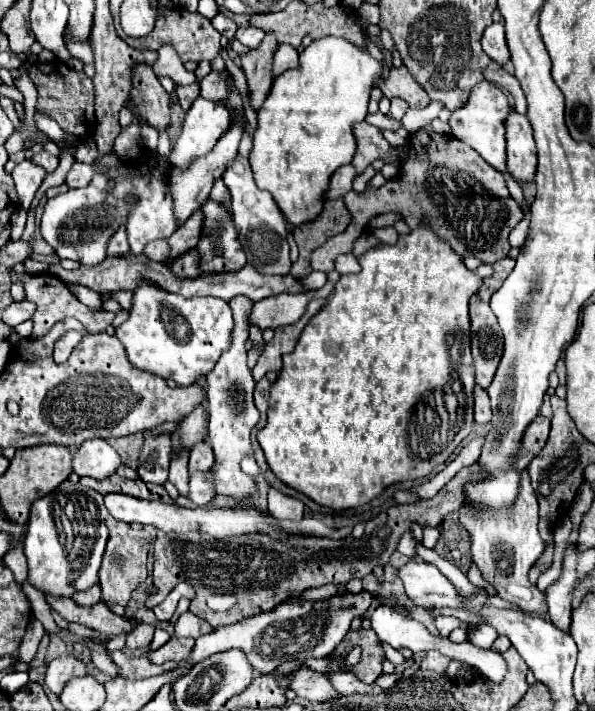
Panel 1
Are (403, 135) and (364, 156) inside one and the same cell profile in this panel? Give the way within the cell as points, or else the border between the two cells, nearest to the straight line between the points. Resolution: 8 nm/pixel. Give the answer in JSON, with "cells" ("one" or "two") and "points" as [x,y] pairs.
{"cells":"two","points":[[380,129],[381,134],[383,134],[385,140],[387,140],[387,142],[389,142],[389,144],[391,144],[391,146],[393,146],[395,150]]}

